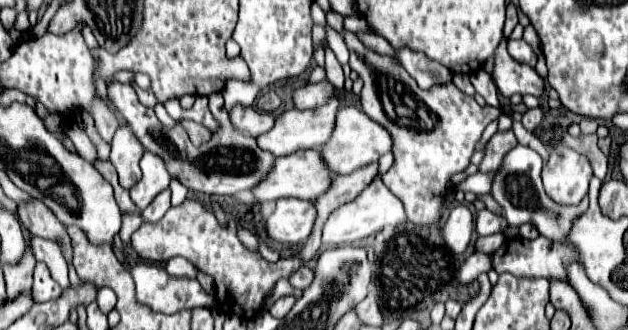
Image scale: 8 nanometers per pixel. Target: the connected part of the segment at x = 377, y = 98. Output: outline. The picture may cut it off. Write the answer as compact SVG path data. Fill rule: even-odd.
M343 31L345 45L349 49L349 67L357 71L357 75L363 79L363 91L361 91L361 105L363 111L381 127L385 127L393 139L393 167L383 175L383 183L403 201L407 219L415 225L433 225L439 221L441 203L447 197L449 189L449 177L453 173L461 173L473 155L475 143L481 139L481 133L485 127L496 120L502 111L496 107L477 105L477 101L463 91L459 91L453 83L433 85L429 91L423 91L415 79L389 55L379 55L377 51L365 47L359 37L351 31Z

